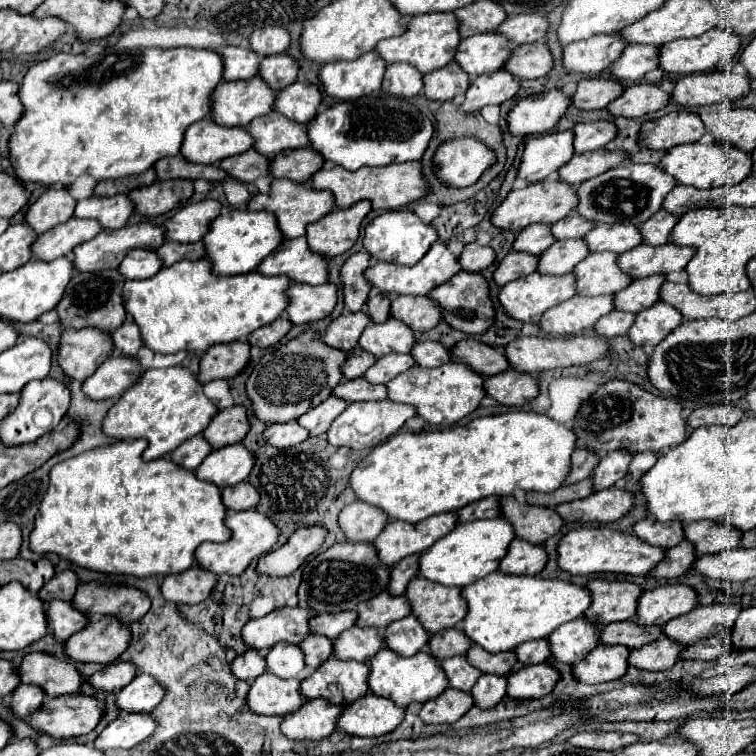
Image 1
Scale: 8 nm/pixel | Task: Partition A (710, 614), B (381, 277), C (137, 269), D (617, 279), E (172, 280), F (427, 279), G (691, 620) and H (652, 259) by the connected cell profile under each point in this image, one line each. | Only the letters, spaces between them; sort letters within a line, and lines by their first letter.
A G
B F
C
D
E
H

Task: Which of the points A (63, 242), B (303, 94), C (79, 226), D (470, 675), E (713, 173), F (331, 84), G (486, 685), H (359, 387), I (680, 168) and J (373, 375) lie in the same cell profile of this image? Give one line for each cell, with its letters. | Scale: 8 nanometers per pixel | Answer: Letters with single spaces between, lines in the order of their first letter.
A C
B
D
E I
F
G
H
J

